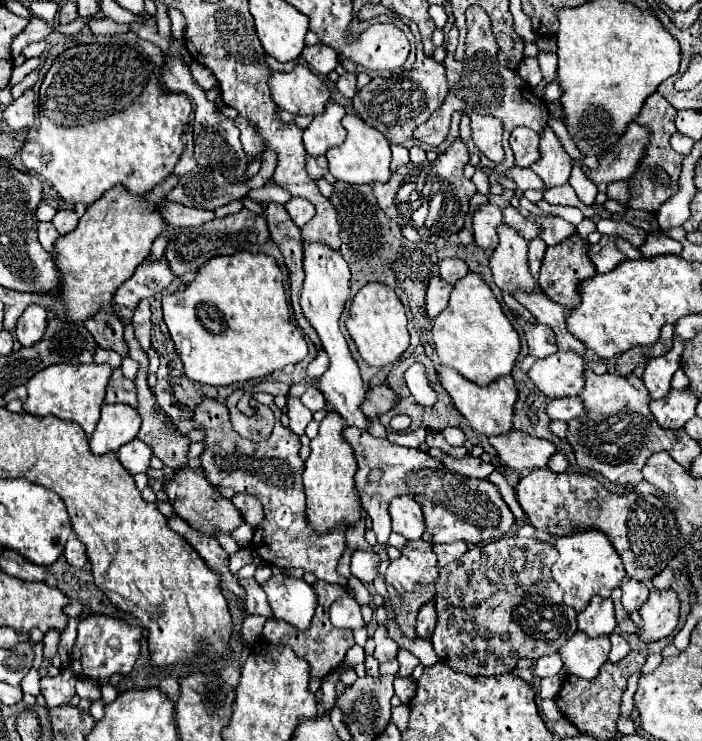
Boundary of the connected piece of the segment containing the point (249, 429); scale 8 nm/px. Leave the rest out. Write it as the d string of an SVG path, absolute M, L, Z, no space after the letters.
M236 390L228 396L226 400L226 406L230 410L230 422L234 426L234 430L242 436L242 438L248 438L252 442L260 442L260 440L266 440L272 432L272 426L274 426L274 416L272 416L272 410L268 406L260 406L256 410L256 414L252 418L244 416L238 408L236 408L236 402L240 400L240 396L244 394L244 390Z

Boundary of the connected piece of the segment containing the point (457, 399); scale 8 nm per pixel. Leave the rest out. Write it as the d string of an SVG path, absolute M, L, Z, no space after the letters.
M446 366L438 370L438 376L442 380L444 390L450 394L452 404L470 422L472 430L486 434L486 436L500 436L500 434L508 434L510 430L514 430L512 418L514 418L514 406L518 400L518 390L516 390L512 376L502 376L498 382L492 382L488 386L476 386L474 382L466 380L456 370L446 368Z

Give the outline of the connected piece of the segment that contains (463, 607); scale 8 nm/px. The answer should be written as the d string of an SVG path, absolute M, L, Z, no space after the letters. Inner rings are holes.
M504 536L500 540L492 540L492 542L480 542L476 546L468 546L466 554L462 558L458 558L456 562L440 568L440 576L436 580L436 596L434 596L434 606L436 606L436 628L432 634L432 646L440 658L440 662L444 662L446 666L450 666L454 672L458 674L468 674L468 676L496 676L496 674L504 674L504 672L512 672L516 662L520 658L540 658L546 654L554 654L560 650L560 646L564 646L564 642L568 642L568 638L578 630L576 626L576 612L572 606L564 604L564 592L554 584L552 580L552 572L550 566L556 562L558 554L552 546L548 546L548 542L540 542L538 538L518 538L518 536Z

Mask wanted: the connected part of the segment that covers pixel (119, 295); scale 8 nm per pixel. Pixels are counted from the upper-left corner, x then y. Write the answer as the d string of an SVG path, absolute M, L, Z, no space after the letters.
M166 256L158 262L150 262L144 260L134 276L130 280L126 280L114 294L114 302L118 306L124 306L128 310L136 310L138 302L144 298L152 298L156 294L162 294L172 280L176 278L176 274L170 270L170 264L166 260Z

